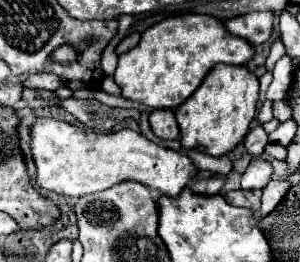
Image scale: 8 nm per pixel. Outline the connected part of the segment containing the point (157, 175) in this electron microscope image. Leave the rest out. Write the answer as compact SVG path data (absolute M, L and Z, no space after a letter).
M39 116L31 124L29 132L29 144L37 168L37 186L61 196L81 198L85 194L107 190L127 178L143 182L149 188L157 188L161 194L177 196L197 172L183 152L159 146L129 128L97 134L53 116Z

